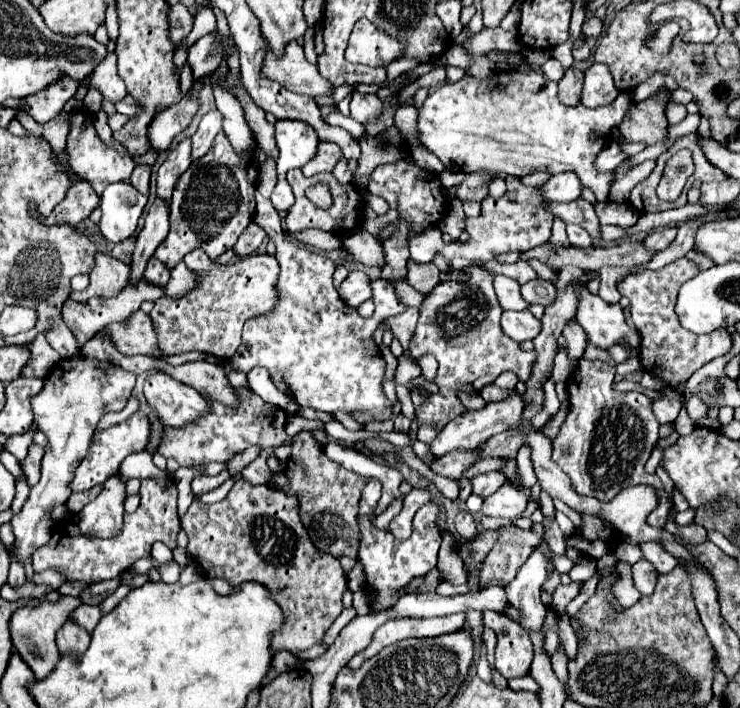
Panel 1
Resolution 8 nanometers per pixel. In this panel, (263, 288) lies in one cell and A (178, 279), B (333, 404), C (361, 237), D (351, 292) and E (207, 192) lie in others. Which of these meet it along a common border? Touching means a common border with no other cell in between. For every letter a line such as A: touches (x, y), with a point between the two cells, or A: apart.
A: touches (191, 288)
B: touches (265, 312)
C: apart
D: apart
E: touches (202, 250)

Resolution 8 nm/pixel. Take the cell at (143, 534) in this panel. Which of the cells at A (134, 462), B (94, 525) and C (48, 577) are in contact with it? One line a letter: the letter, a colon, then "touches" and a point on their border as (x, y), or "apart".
A: touches (156, 478)
B: touches (98, 537)
C: touches (54, 568)

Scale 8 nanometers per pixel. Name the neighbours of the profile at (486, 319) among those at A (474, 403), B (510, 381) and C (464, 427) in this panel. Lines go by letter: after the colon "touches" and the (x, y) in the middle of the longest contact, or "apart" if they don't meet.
A: touches (459, 398)
B: touches (507, 370)
C: touches (453, 418)

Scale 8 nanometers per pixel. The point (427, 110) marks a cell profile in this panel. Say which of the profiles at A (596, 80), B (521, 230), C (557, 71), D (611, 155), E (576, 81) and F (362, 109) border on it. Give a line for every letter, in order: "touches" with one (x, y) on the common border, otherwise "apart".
A: touches (598, 106)
B: touches (512, 175)
C: touches (548, 77)
D: touches (595, 160)
E: touches (560, 100)
F: apart

